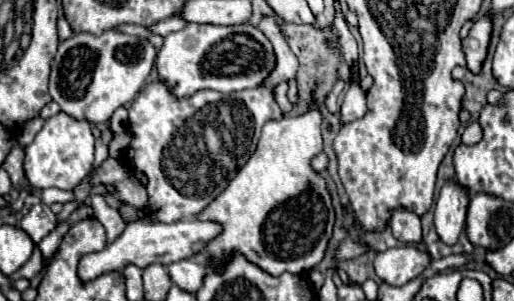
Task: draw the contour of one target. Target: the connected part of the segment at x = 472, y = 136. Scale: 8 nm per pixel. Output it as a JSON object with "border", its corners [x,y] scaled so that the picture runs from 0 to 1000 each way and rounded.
{"border":[[[912,405],[912,419],[909,419],[905,439],[897,445],[897,465],[901,465],[905,478],[924,478],[924,472],[936,465],[936,452],[940,452],[940,425],[932,419],[932,405]]]}

